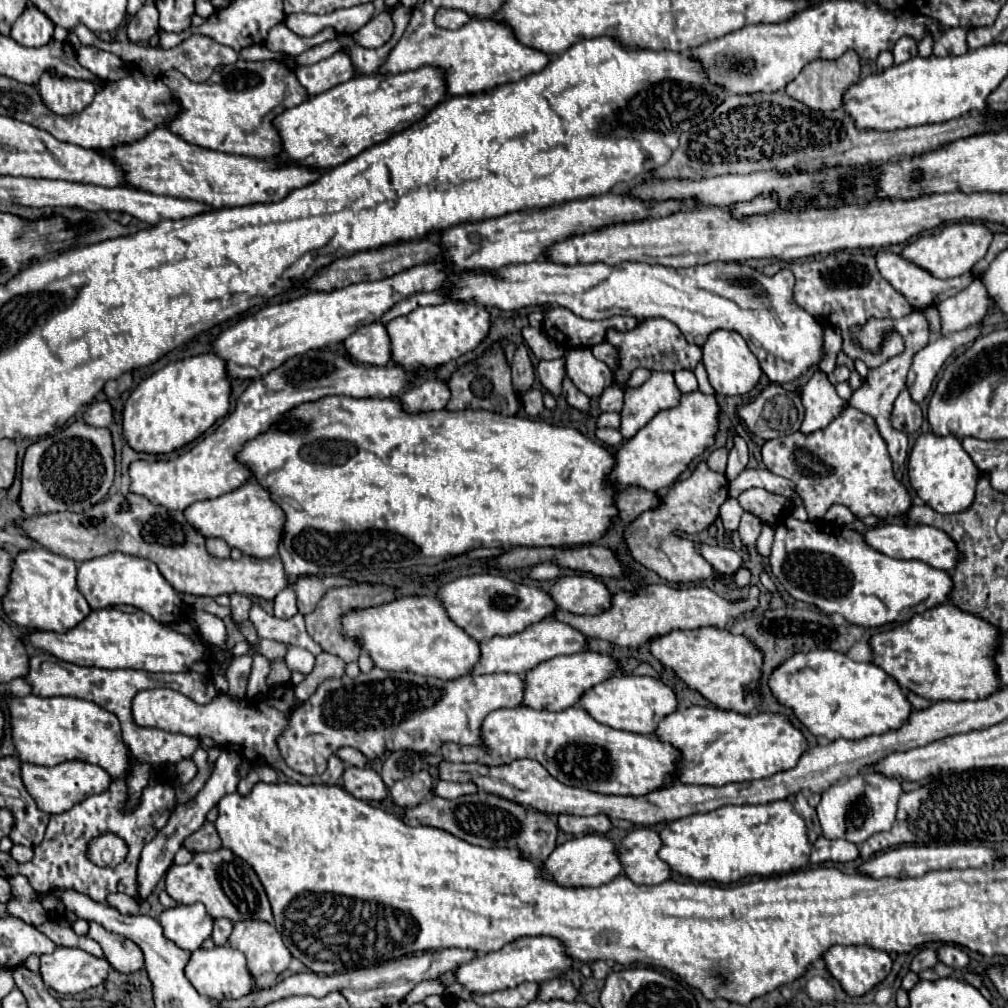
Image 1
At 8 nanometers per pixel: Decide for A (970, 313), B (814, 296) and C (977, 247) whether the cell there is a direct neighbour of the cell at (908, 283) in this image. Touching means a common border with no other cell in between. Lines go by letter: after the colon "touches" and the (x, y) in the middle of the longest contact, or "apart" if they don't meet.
A: touches (957, 292)
B: touches (890, 283)
C: touches (930, 272)

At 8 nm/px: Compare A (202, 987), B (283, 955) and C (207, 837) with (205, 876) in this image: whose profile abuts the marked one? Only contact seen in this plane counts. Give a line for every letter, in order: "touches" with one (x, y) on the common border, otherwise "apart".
A: apart
B: touches (254, 919)
C: touches (205, 851)

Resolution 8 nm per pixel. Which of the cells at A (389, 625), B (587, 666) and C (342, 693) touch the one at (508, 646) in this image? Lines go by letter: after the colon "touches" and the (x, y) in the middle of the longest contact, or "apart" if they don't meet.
A: touches (478, 657)
B: touches (551, 658)
C: touches (497, 672)

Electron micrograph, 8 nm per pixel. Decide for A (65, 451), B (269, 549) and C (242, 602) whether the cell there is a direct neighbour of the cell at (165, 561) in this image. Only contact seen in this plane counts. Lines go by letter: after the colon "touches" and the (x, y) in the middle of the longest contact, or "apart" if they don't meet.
A: touches (67, 510)
B: touches (193, 526)
C: touches (240, 594)

